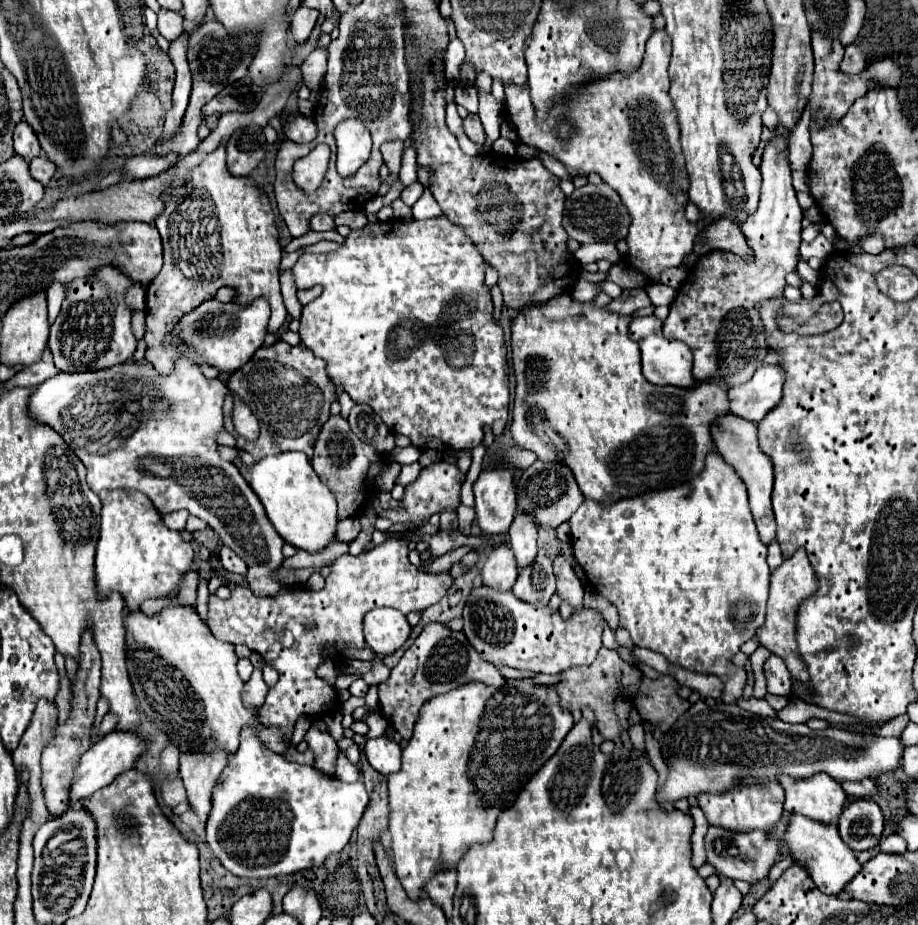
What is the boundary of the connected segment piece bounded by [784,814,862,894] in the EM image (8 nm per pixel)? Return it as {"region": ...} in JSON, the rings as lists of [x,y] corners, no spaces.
{"region":[[[794,814],[790,818],[790,826],[786,830],[784,842],[790,850],[790,854],[796,858],[796,862],[802,864],[810,872],[812,880],[824,894],[840,894],[844,890],[844,886],[848,882],[852,882],[852,878],[856,876],[856,872],[862,866],[858,862],[856,854],[842,842],[836,826],[822,826],[822,822],[810,820],[806,816]]]}

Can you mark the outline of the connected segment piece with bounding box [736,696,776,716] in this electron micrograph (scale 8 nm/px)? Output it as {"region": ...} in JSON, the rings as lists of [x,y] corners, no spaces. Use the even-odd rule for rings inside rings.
{"region":[[[738,698],[736,704],[740,704],[744,710],[750,710],[754,714],[762,714],[762,716],[776,716],[776,712],[772,710],[772,706],[766,700],[758,700],[758,698]]]}

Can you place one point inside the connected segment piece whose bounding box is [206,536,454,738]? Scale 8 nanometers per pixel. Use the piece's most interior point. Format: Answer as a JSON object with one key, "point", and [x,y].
{"point":[296,630]}

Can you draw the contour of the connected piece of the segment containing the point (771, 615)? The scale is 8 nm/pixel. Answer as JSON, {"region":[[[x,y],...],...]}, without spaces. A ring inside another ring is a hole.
{"region":[[[800,548],[792,558],[784,560],[784,564],[776,572],[772,572],[766,624],[758,630],[760,644],[764,648],[768,648],[772,654],[784,658],[792,678],[796,682],[800,682],[802,686],[810,686],[810,674],[804,666],[804,660],[800,658],[798,648],[796,648],[796,614],[798,614],[798,608],[800,608],[800,602],[804,602],[804,598],[810,598],[812,594],[816,594],[816,586],[818,586],[816,574],[814,574],[814,570],[808,562],[806,552]]]}

